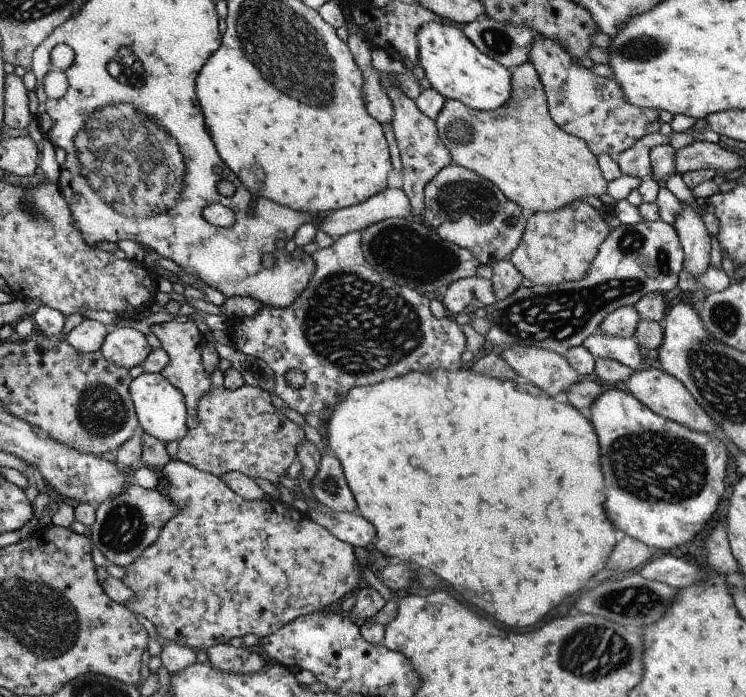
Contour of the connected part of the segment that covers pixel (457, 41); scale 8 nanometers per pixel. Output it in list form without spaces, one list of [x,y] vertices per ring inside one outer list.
[[[430,22],[418,30],[416,38],[419,66],[424,69],[431,89],[440,92],[444,98],[458,100],[468,108],[490,112],[504,106],[512,96],[511,70],[480,52],[466,37],[461,26]]]

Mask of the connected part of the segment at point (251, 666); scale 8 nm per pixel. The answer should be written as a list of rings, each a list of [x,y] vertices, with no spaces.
[[[228,643],[207,649],[209,661],[214,668],[231,673],[255,673],[264,668],[264,659],[246,646],[234,647]]]

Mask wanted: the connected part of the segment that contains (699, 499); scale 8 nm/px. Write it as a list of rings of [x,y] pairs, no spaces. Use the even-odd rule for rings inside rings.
[[[606,387],[604,392],[594,399],[585,416],[592,422],[594,432],[598,436],[598,442],[600,442],[600,462],[602,462],[602,472],[604,472],[604,480],[606,480],[606,486],[604,486],[604,496],[606,496],[604,510],[606,510],[608,520],[616,526],[616,530],[618,530],[620,535],[628,535],[638,539],[653,550],[670,550],[670,548],[682,546],[684,542],[691,542],[698,532],[704,530],[704,524],[710,522],[710,518],[716,512],[724,492],[724,478],[726,478],[726,466],[729,463],[729,455],[726,443],[722,440],[722,437],[714,436],[714,434],[697,433],[684,425],[666,419],[644,406],[632,393],[620,388]]]

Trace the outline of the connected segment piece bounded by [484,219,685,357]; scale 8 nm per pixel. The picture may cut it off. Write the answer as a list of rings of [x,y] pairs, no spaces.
[[[661,219],[657,222],[620,225],[612,229],[611,234],[600,244],[596,258],[590,262],[588,274],[582,280],[560,282],[560,284],[521,286],[510,296],[497,301],[487,313],[494,323],[486,337],[486,348],[499,351],[510,348],[513,344],[530,345],[557,352],[563,357],[570,348],[583,344],[584,339],[596,332],[602,321],[617,308],[635,305],[645,294],[666,292],[678,286],[680,272],[683,270],[684,250],[672,224]]]

